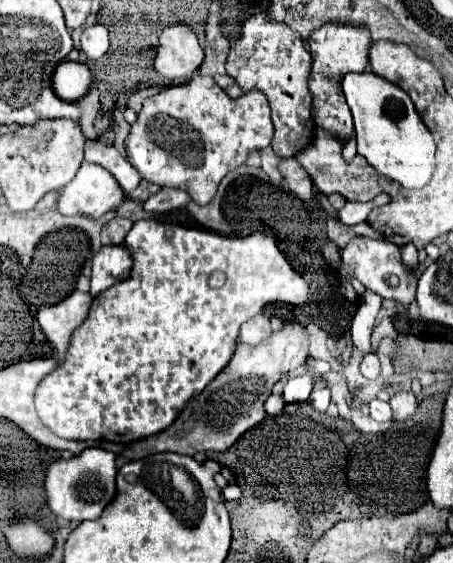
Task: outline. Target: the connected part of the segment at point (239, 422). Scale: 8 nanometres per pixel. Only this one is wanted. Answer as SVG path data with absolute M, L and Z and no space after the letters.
M298 322L284 324L276 334L268 336L264 344L258 346L238 344L226 370L222 370L222 374L218 374L218 378L214 378L214 382L210 382L210 386L206 386L202 394L198 394L186 404L180 418L168 430L126 446L120 456L128 460L140 460L144 456L158 452L178 452L186 456L194 456L198 450L224 452L246 430L262 422L262 418L266 416L264 402L270 396L272 386L306 362L308 346L310 346L308 330Z

